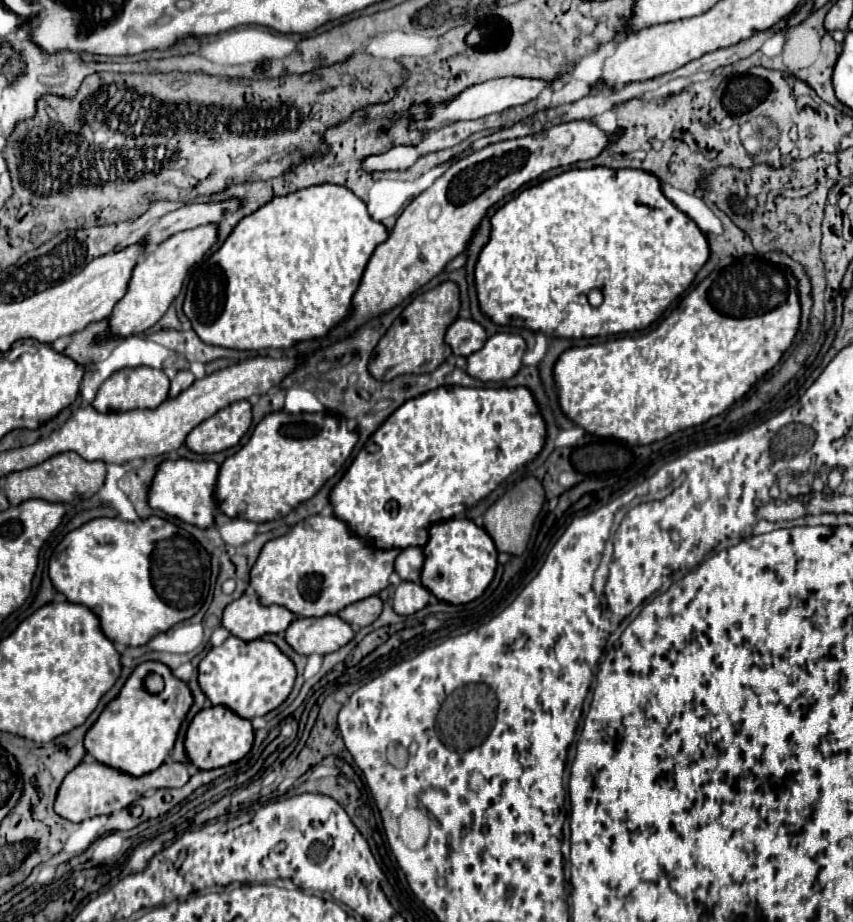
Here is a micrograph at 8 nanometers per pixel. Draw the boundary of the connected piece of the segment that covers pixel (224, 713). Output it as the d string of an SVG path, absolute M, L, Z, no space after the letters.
M219 705L219 707L203 709L193 717L193 721L187 727L185 749L191 763L197 765L199 769L217 769L217 767L225 767L229 763L243 759L251 751L253 741L255 741L255 729L251 721Z

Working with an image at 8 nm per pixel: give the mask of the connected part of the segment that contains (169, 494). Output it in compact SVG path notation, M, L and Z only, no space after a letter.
M177 459L175 463L165 461L159 467L157 475L153 477L153 485L149 491L149 505L151 509L159 509L199 529L209 529L215 525L215 513L219 511L219 503L215 499L217 477L219 477L219 465L215 461L189 461L189 459Z

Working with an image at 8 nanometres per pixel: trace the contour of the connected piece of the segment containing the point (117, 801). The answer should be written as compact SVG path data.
M87 753L83 761L73 769L73 773L69 773L65 777L63 785L59 787L57 801L55 801L55 811L61 817L79 823L79 821L89 819L89 817L111 815L115 811L121 811L121 809L129 807L137 797L141 797L149 789L183 787L187 781L189 781L189 773L187 773L187 767L183 763L167 761L157 771L153 771L149 775L133 777L129 773L123 773L119 769L113 769L109 765L99 763L93 756Z

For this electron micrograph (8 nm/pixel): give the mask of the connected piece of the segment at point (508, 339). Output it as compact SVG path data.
M495 333L481 351L467 357L467 373L481 381L511 379L523 365L527 343L515 333Z

